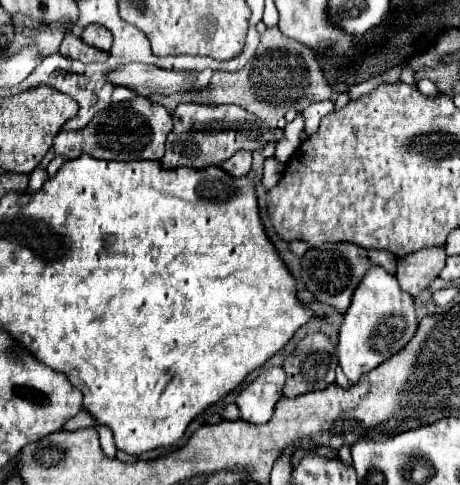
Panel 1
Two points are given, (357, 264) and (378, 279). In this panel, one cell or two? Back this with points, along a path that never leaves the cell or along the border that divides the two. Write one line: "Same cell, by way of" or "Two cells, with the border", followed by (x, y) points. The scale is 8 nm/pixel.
Two cells, with the border (343, 314), (347, 312), (351, 304), (357, 285), (360, 284), (365, 273), (373, 265), (383, 266), (386, 272), (395, 274)

